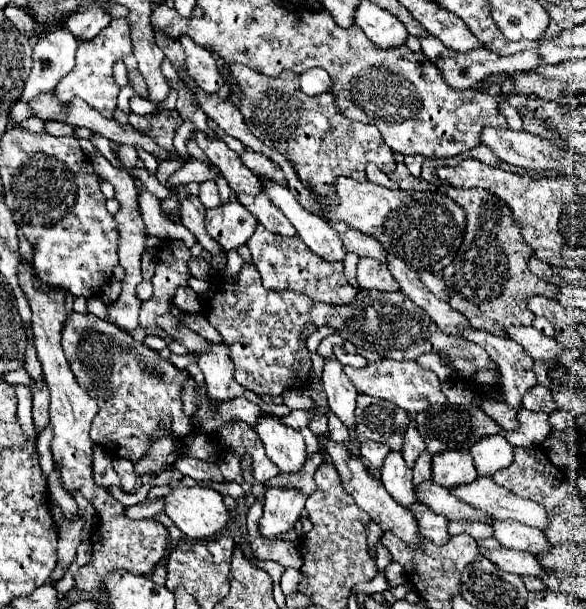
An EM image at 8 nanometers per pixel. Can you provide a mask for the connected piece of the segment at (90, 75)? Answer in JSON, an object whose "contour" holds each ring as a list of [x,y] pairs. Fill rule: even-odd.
{"contour":[[[113,19],[95,39],[79,45],[77,65],[67,77],[63,77],[63,81],[59,81],[59,85],[55,87],[55,95],[65,103],[79,97],[93,109],[97,109],[103,117],[113,117],[113,109],[117,107],[117,95],[119,95],[119,85],[113,79],[113,65],[129,53],[131,53],[129,21]]]}

